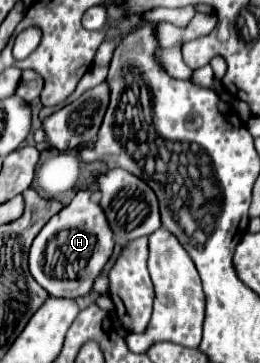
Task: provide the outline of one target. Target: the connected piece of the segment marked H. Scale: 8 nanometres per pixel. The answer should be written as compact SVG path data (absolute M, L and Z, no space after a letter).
M79 191L69 205L53 215L35 237L29 251L29 271L51 297L83 297L113 253L113 233L103 209L91 201L91 191Z

